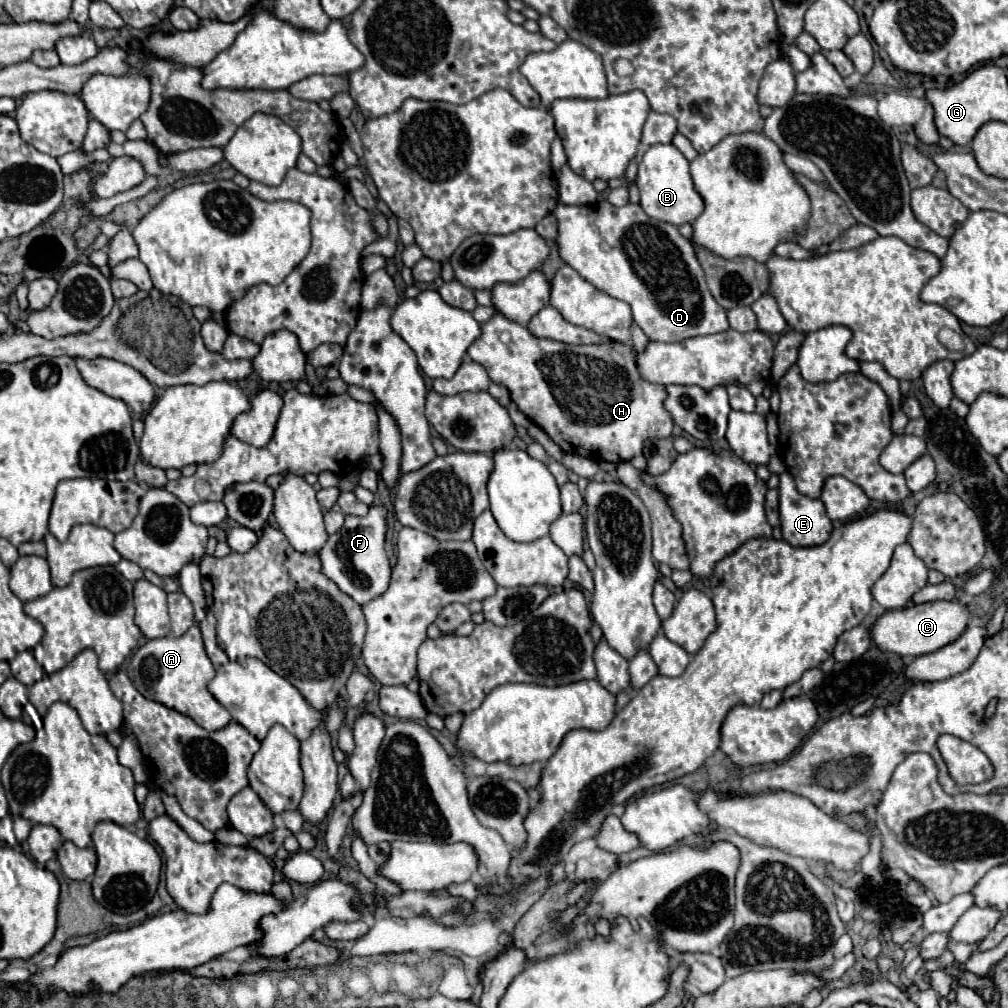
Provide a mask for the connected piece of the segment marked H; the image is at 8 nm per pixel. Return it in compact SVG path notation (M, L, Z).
M494 314L480 328L482 334L468 348L468 356L488 370L492 382L504 384L510 390L510 396L518 404L518 408L534 424L538 424L564 452L578 454L596 462L608 460L618 464L642 454L642 442L646 438L668 438L672 434L672 418L662 406L666 398L664 386L640 378L630 346L622 342L614 342L612 346L562 344L556 340L532 336L526 326L520 326L504 318L502 314Z

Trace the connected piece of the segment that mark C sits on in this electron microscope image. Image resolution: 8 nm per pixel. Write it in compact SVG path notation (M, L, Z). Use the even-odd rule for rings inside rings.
M928 602L880 614L870 626L870 632L874 644L882 652L892 652L898 656L922 656L954 642L964 632L968 618L970 610L958 602Z

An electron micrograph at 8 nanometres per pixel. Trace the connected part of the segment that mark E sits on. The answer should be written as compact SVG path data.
M788 472L780 474L780 528L782 528L782 538L792 544L792 546L816 546L828 540L832 532L832 520L826 516L822 500L808 498L800 494L794 486L794 480Z

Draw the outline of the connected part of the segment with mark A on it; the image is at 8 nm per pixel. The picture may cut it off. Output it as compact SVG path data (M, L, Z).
M196 624L184 636L154 638L140 646L130 658L128 676L142 696L190 716L204 730L220 730L232 720L230 712L206 688L214 678L214 666L204 652L202 634Z

